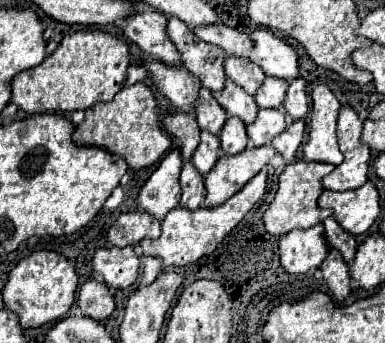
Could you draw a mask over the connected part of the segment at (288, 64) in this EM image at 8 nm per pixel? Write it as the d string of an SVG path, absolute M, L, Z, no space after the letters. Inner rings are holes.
M254 30L250 38L254 46L248 58L258 64L264 74L284 80L294 80L298 76L298 56L292 46L270 34L270 30Z

